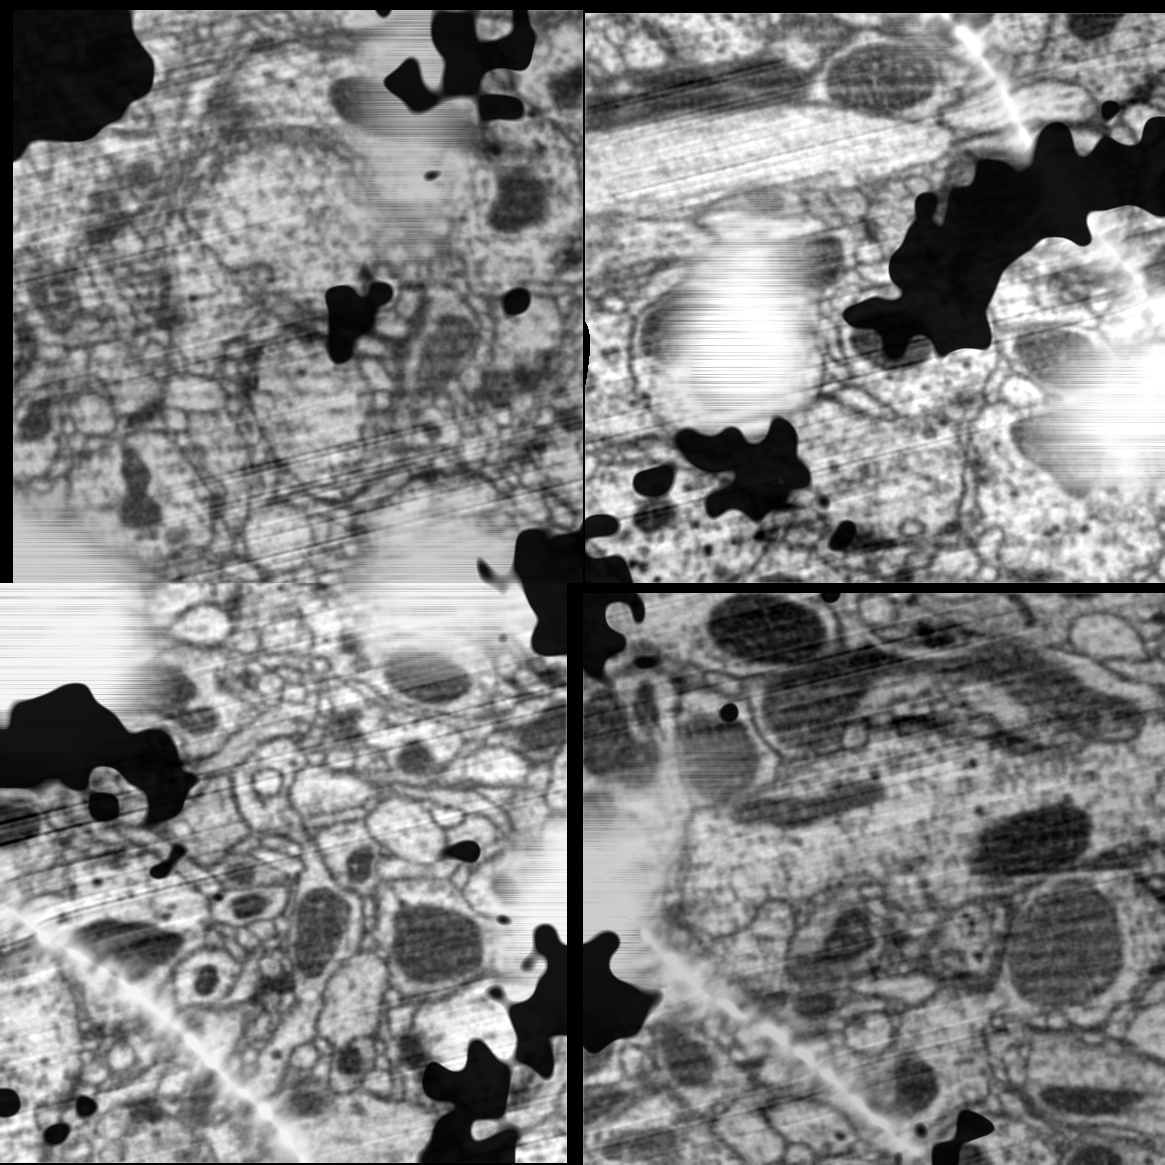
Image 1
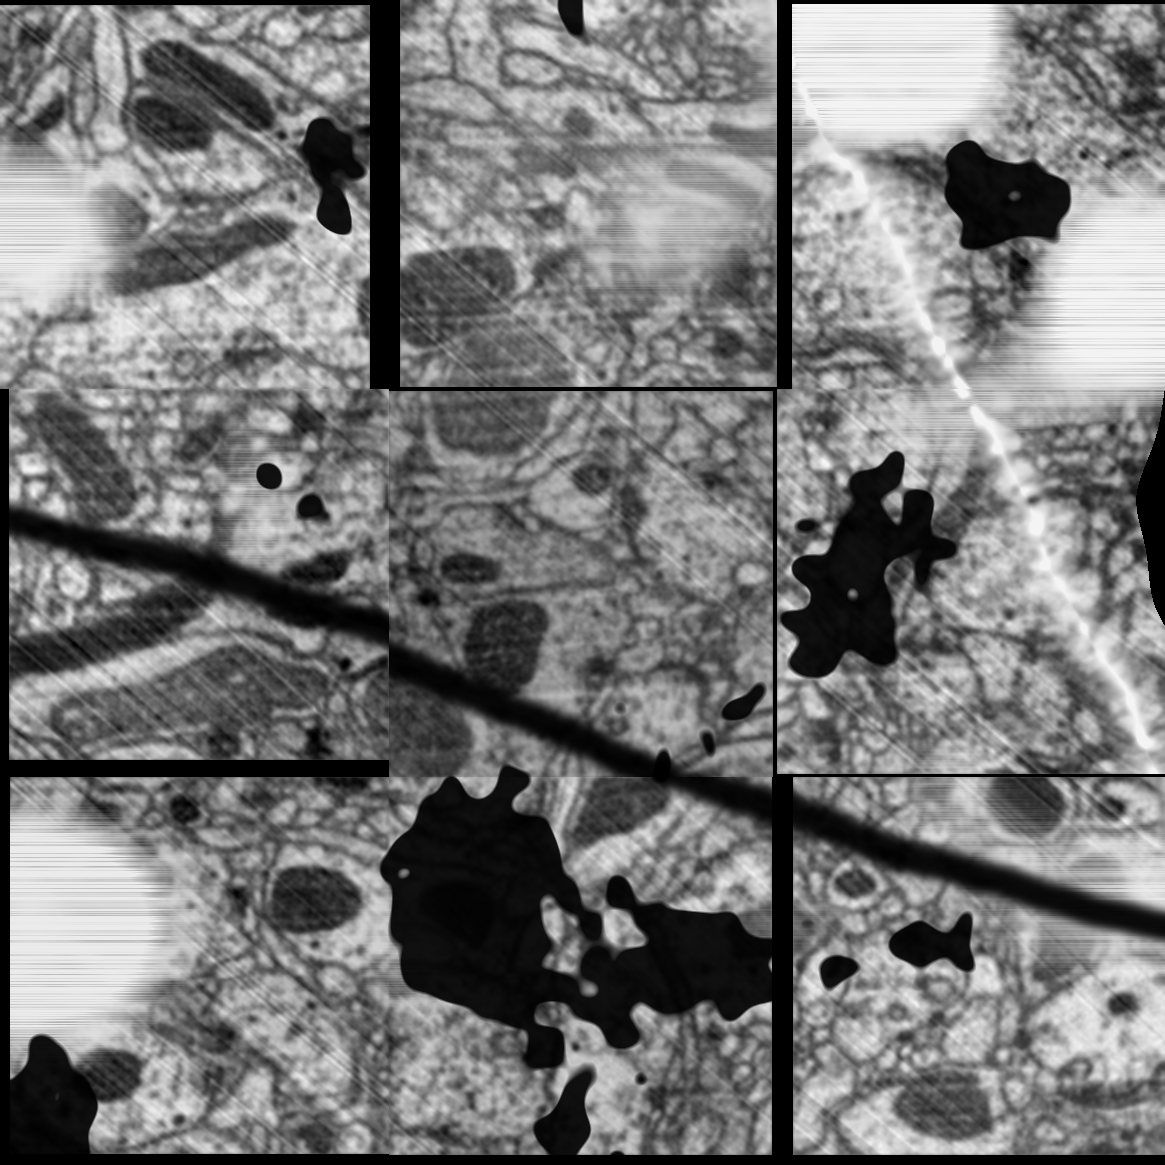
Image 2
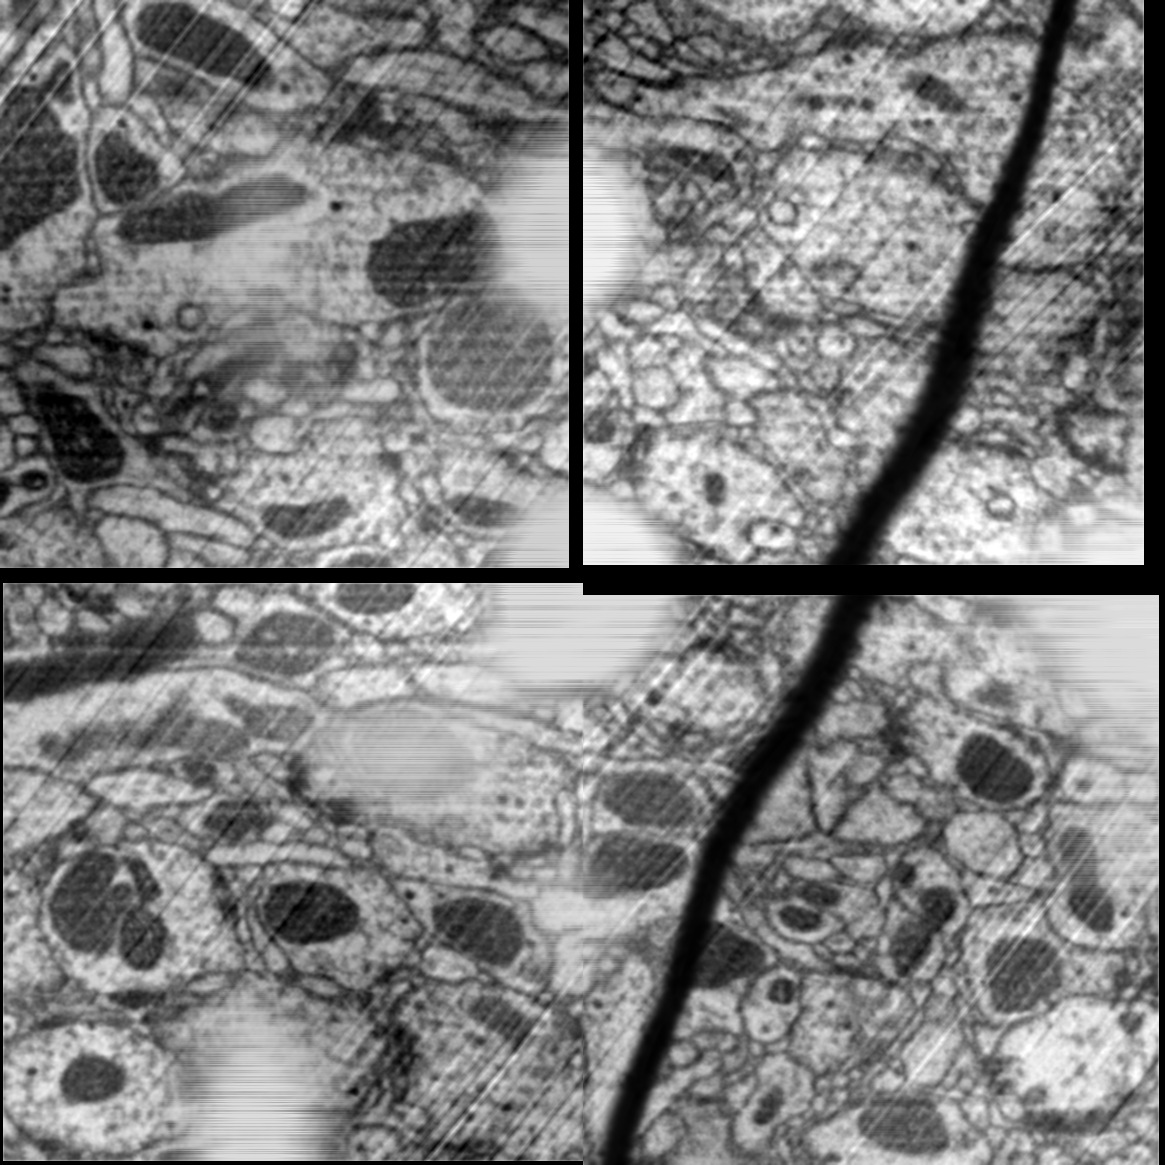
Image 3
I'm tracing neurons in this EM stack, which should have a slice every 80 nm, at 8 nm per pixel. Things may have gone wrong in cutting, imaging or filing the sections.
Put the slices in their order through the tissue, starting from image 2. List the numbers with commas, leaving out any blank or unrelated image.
2, 3, 1

